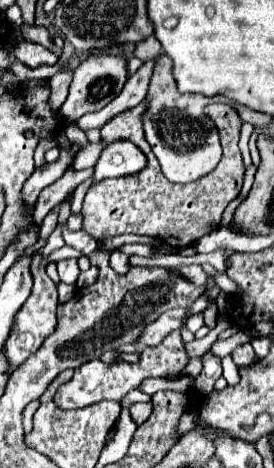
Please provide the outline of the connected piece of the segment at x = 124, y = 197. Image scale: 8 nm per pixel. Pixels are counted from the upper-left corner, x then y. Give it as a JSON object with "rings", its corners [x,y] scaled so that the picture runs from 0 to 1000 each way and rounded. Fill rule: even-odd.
{"rings":[[[526,220],[496,224],[489,233],[467,233],[416,254],[401,254],[365,288],[380,306],[416,306],[467,297],[496,314],[511,314],[533,335],[540,353],[526,365],[467,378],[431,378],[431,382],[380,382],[321,404],[321,417],[307,425],[299,442],[299,489],[336,502],[350,515],[372,515],[387,506],[445,502],[445,498],[496,498],[496,502],[555,502],[577,511],[599,511],[628,528],[686,528],[715,519],[730,506],[759,502],[766,494],[803,485],[803,464],[839,429],[854,429],[883,404],[883,378],[891,378],[891,353],[883,353],[883,331],[869,318],[869,293],[876,293],[876,271],[883,254],[869,250],[861,233],[818,220],[781,220],[759,224],[759,246],[774,246],[796,280],[803,280],[803,301],[818,314],[818,335],[796,348],[781,365],[759,374],[686,391],[686,395],[642,395],[620,391],[584,353],[569,331],[555,327],[540,301],[526,297],[511,246],[526,241]],[[343,421],[358,425],[365,438],[343,438]]]}

